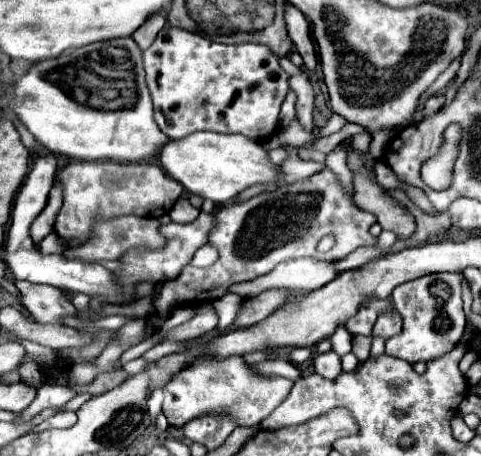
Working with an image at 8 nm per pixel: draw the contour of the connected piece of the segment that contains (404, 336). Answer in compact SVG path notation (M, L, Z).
M427 274L415 278L411 282L399 284L393 290L395 310L403 318L403 332L385 342L385 354L415 362L429 362L437 356L447 354L463 336L465 330L465 314L461 300L461 274Z

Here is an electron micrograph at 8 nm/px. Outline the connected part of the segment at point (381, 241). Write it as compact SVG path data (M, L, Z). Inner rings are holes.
M383 230L379 236L377 236L377 248L379 250L383 250L383 252L387 252L393 244L395 244L395 240L397 240L397 236L393 234L393 232L387 232L387 230Z

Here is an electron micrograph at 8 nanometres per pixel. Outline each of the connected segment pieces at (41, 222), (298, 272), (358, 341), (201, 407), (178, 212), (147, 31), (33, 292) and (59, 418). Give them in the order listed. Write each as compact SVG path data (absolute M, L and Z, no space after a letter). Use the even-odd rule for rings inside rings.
M53 186L47 204L49 204L47 210L43 210L37 216L35 224L31 224L31 234L35 236L35 240L43 240L53 230L53 222L55 222L55 216L59 212L59 206L61 206L61 190L59 190L59 186Z
M299 258L299 260L287 260L279 264L271 274L261 276L259 280L251 280L247 284L235 284L231 288L233 294L239 296L257 296L263 290L269 288L293 288L293 290L315 290L323 284L331 282L335 274L333 262L317 262L311 258Z
M353 336L353 354L359 358L359 362L365 362L369 358L371 350L371 336Z
M239 356L223 360L223 364L199 360L199 364L191 364L187 372L179 372L179 376L173 376L171 382L163 388L163 414L175 428L183 428L187 422L209 414L227 414L237 422L237 426L257 426L289 396L291 386L293 382L287 378L257 374L251 364L247 364Z
M179 198L179 200L175 202L175 206L171 208L169 216L171 216L171 220L175 220L175 222L193 222L193 220L199 216L199 212L201 212L201 210L193 208L187 198Z
M159 12L159 16L153 16L151 20L147 20L147 24L143 24L143 28L133 32L133 40L141 50L147 50L163 26L165 26L165 12Z
M17 282L17 288L21 292L23 306L39 324L61 324L59 318L77 316L75 306L67 302L63 292L55 286Z
M59 412L55 416L51 416L49 420L45 420L43 424L39 424L33 430L36 432L43 432L55 428L71 428L77 422L77 414L75 412Z

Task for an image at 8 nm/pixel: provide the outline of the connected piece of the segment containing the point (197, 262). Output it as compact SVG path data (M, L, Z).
M205 244L205 246L201 246L201 248L195 252L191 264L193 264L193 266L203 266L203 268L205 268L205 266L211 266L217 258L219 258L219 252L215 252L209 244Z

